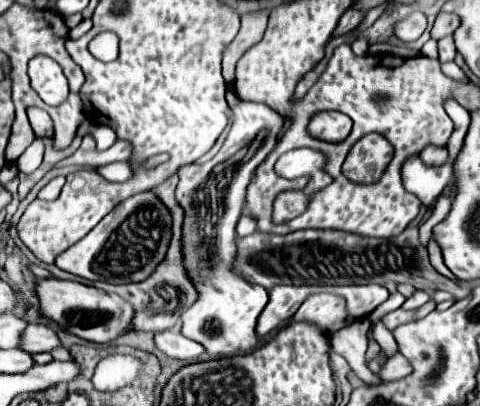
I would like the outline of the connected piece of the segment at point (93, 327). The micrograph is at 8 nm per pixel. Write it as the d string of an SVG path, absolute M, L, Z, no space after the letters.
M54 277L40 279L36 283L36 293L40 299L40 315L44 315L44 319L54 321L64 331L78 335L80 339L92 343L108 343L120 333L130 331L134 311L122 297L114 293L106 293L96 287L88 287L74 281L60 281Z

